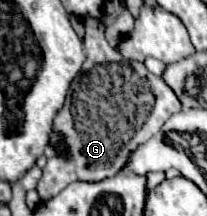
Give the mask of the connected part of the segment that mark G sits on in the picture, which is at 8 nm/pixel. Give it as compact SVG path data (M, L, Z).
M92 16L84 20L86 62L80 76L74 78L62 110L54 118L54 130L66 134L70 158L50 158L36 186L42 200L52 198L68 182L96 182L114 176L126 164L126 154L134 146L150 140L164 122L180 112L180 100L174 90L158 76L150 74L142 62L126 60L104 38L104 24Z

